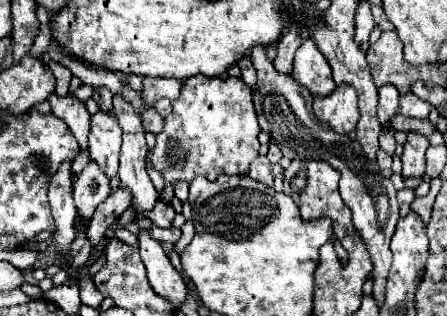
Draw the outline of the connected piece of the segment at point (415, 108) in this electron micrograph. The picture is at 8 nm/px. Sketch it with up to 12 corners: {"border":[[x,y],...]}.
{"border":[[412,93],[400,97],[400,113],[404,117],[426,119],[430,103]]}

